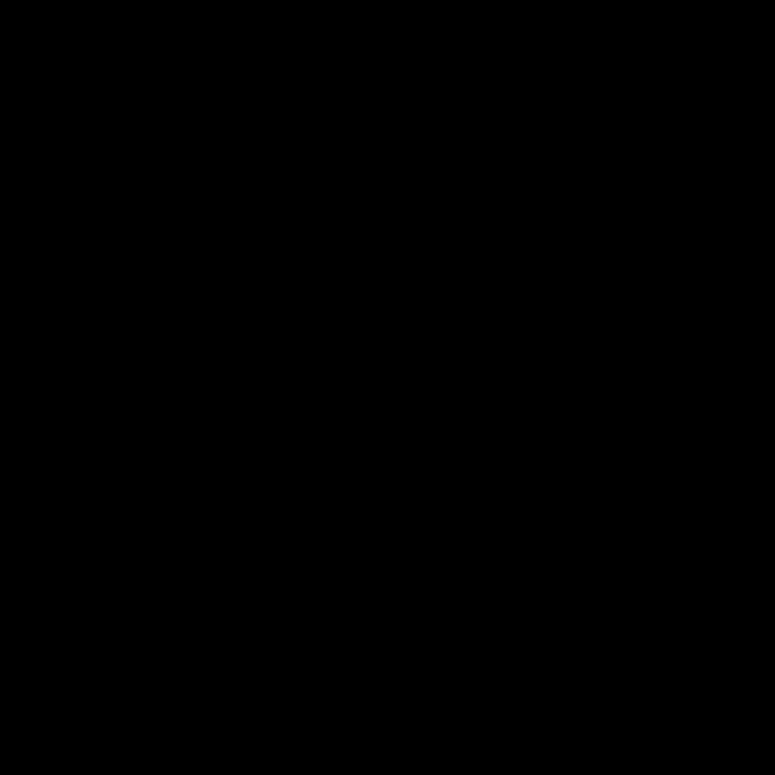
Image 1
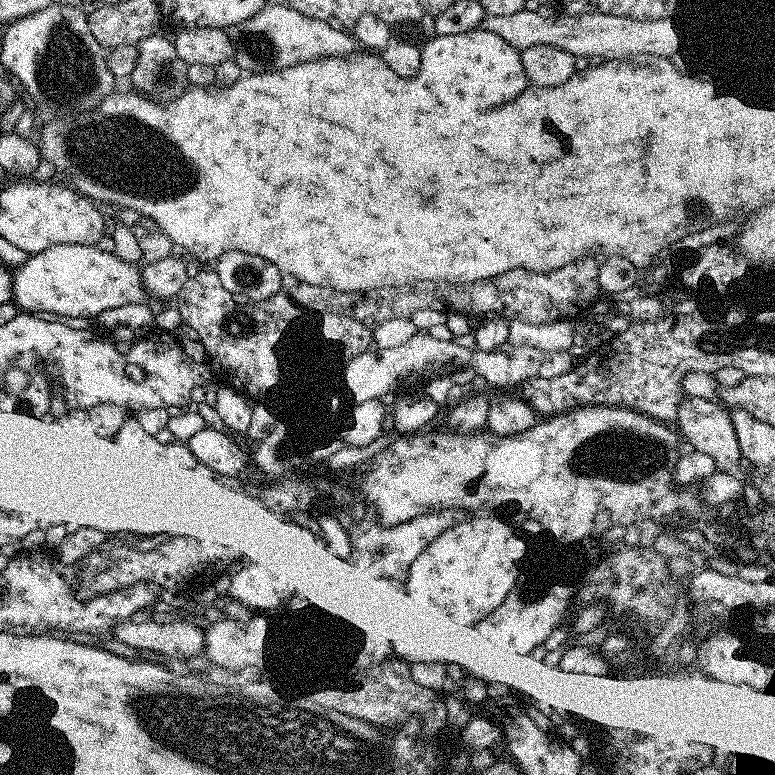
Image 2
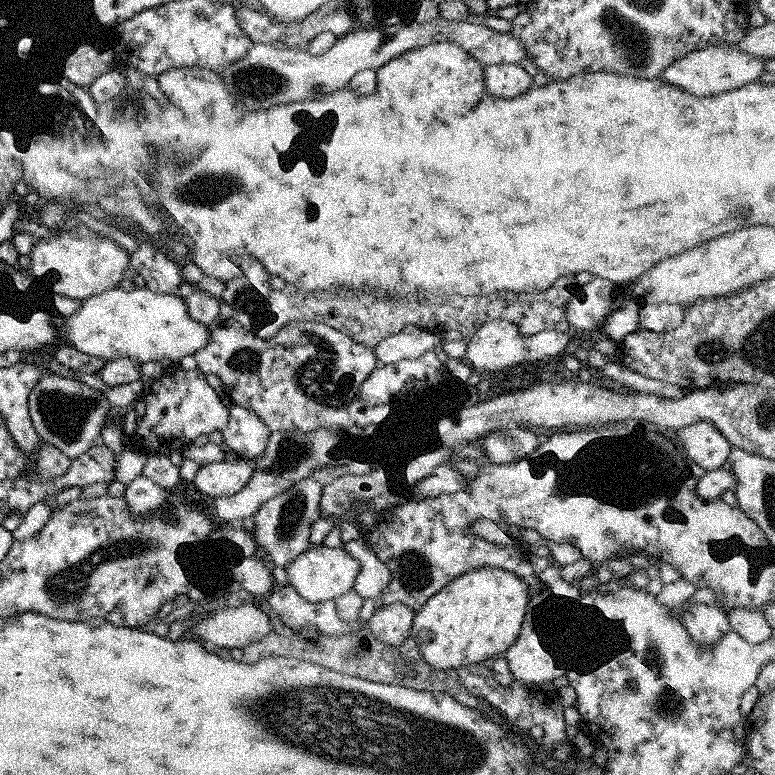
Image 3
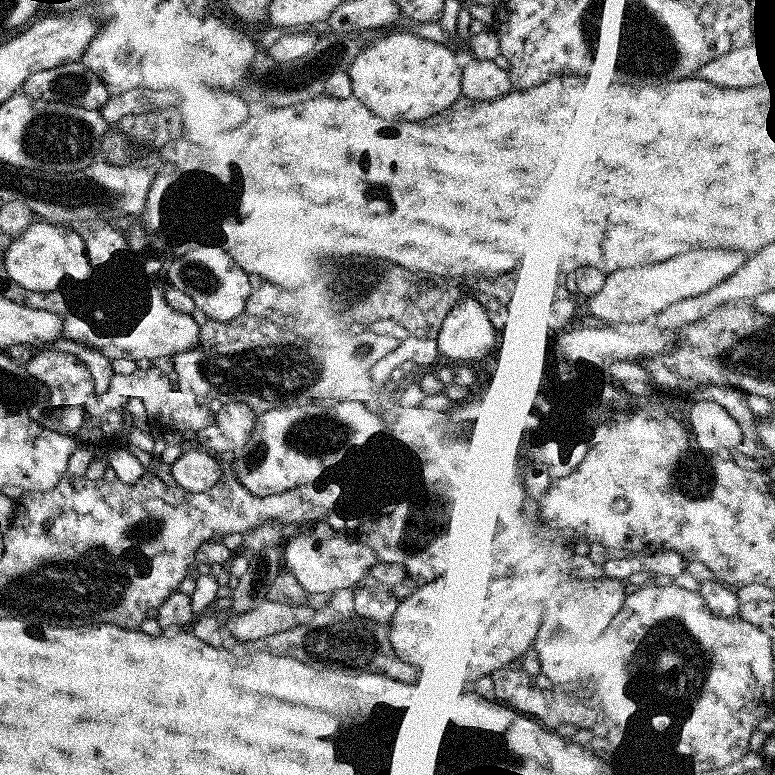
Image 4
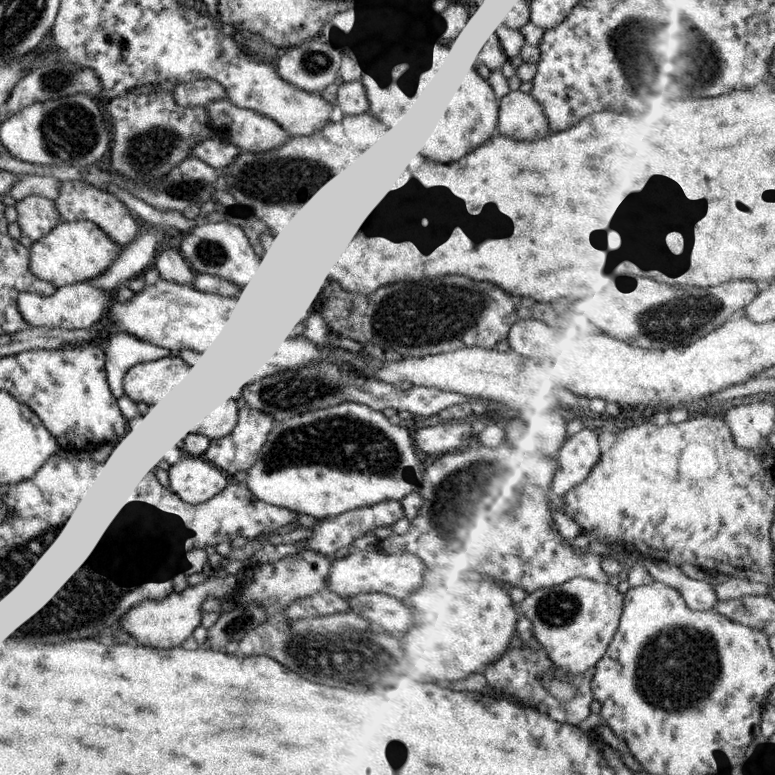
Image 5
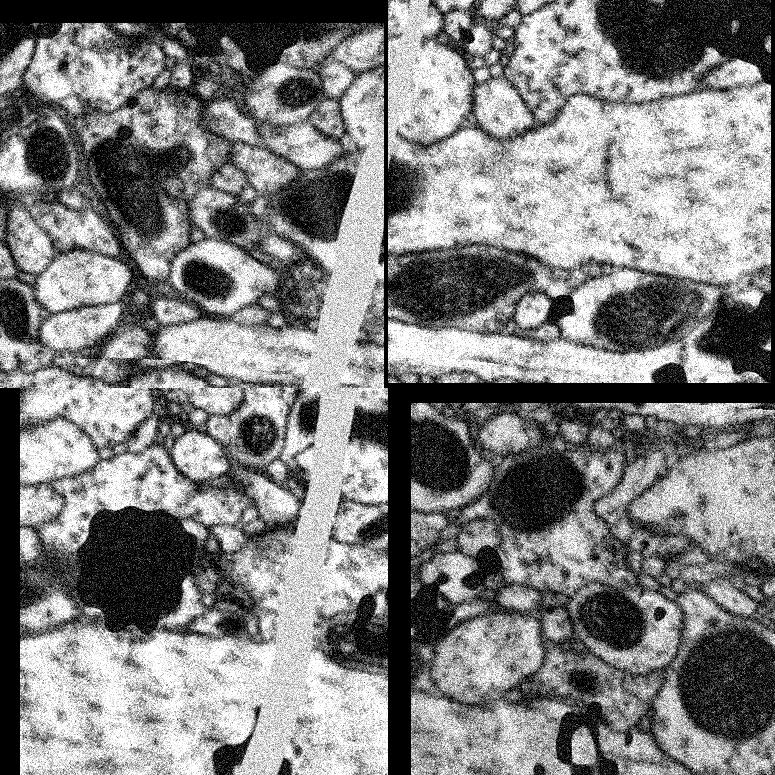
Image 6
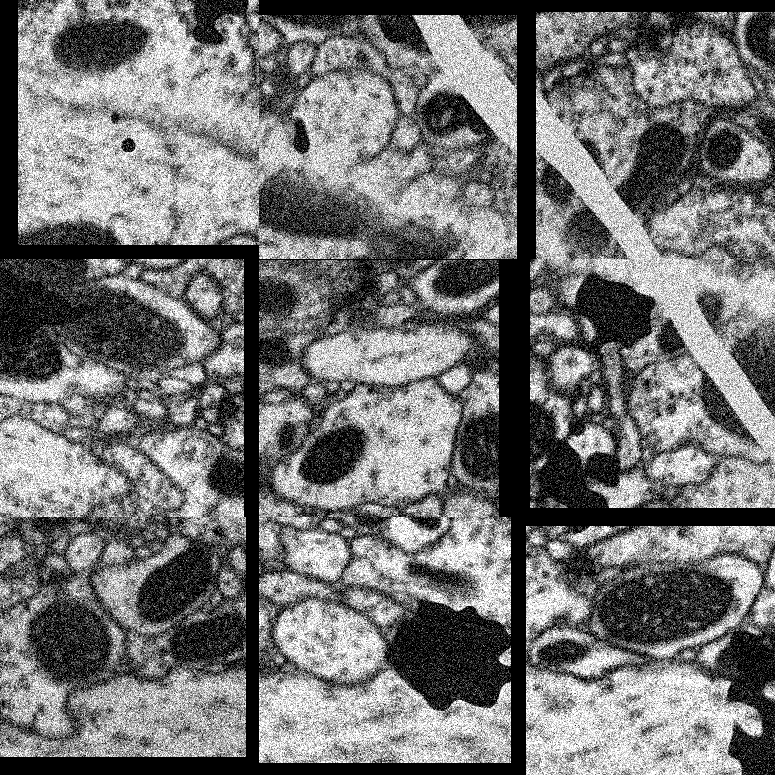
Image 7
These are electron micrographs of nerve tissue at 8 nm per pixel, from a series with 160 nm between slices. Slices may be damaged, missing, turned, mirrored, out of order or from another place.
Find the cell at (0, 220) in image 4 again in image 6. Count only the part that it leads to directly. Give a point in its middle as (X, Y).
(32, 251)

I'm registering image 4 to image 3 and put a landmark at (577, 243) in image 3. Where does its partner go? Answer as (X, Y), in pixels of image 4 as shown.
(568, 247)

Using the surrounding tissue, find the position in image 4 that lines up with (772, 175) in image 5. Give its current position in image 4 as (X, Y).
(732, 159)

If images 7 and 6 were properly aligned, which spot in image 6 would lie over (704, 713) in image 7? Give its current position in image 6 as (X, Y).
(68, 691)

